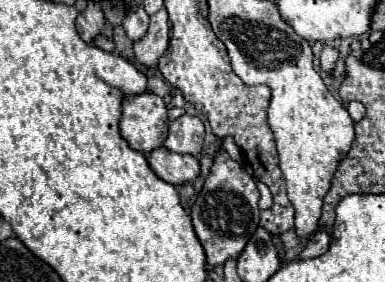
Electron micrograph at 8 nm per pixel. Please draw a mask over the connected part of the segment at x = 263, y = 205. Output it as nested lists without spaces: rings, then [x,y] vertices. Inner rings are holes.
[[[255,181],[255,182],[261,195],[258,202],[258,207],[261,210],[269,209],[273,205],[273,196],[268,186],[261,181]]]

